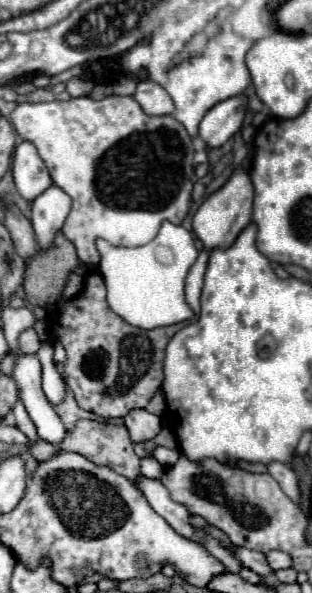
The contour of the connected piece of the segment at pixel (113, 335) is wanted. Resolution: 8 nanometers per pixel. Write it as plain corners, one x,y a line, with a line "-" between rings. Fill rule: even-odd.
98,273
88,275
84,279
82,291
66,301
64,309
58,313
58,325
56,325
56,311
48,319
48,329
54,341
58,341
66,349
66,363
64,363
66,387
74,393
82,409
92,411
104,419
124,417
130,409
144,409
148,405
148,401
160,389
164,379
162,375
164,349
170,337
182,327
184,325
170,325
170,327
156,327
150,331
132,327
108,307
106,287
-
94,349
104,349
108,355
108,363
102,377
90,377
84,373
82,367
86,355

